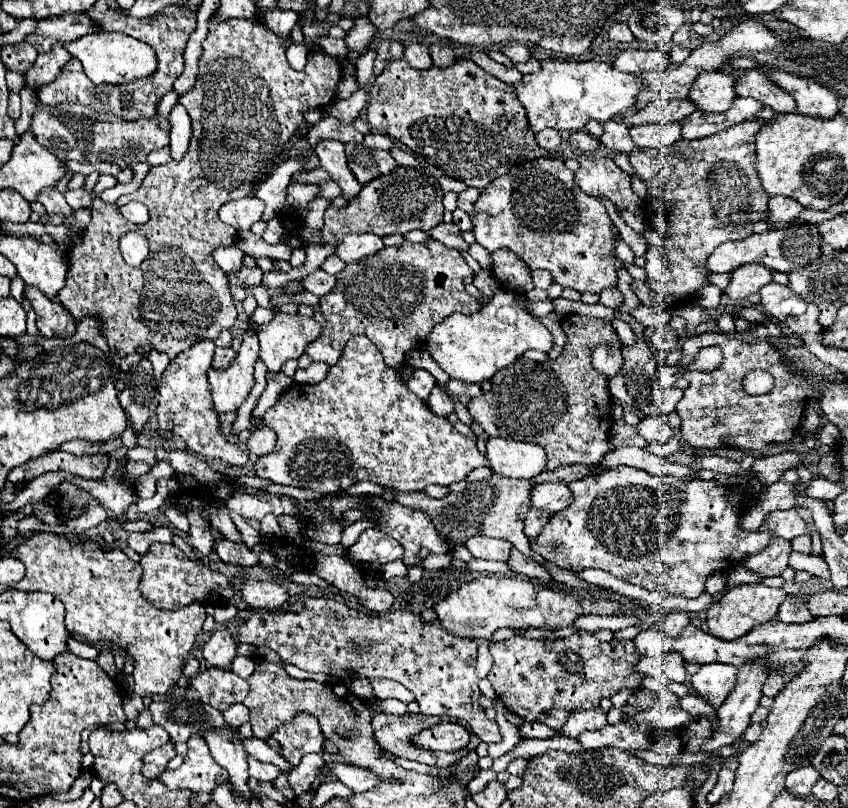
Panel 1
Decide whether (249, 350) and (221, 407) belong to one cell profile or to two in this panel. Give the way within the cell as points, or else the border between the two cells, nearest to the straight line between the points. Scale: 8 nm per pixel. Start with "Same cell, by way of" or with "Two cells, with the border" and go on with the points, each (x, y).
Same cell, by way of (242, 379)

